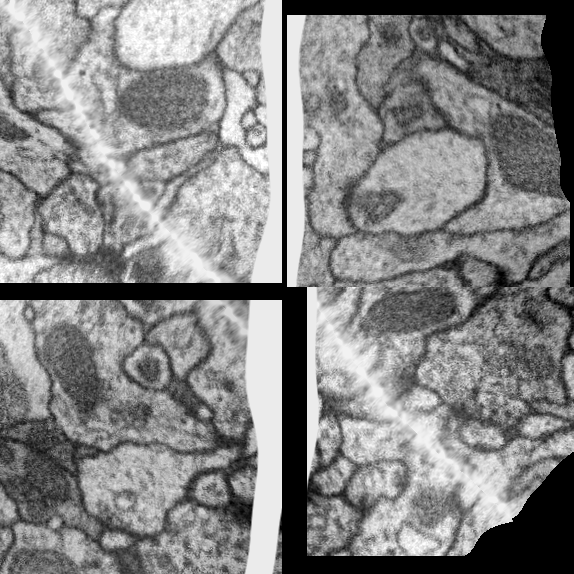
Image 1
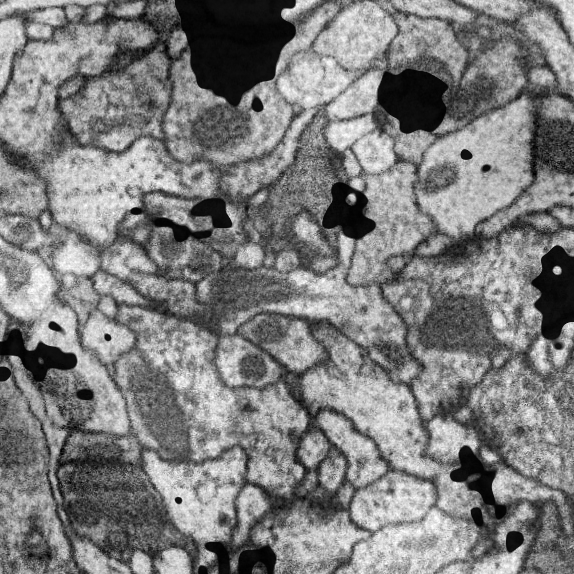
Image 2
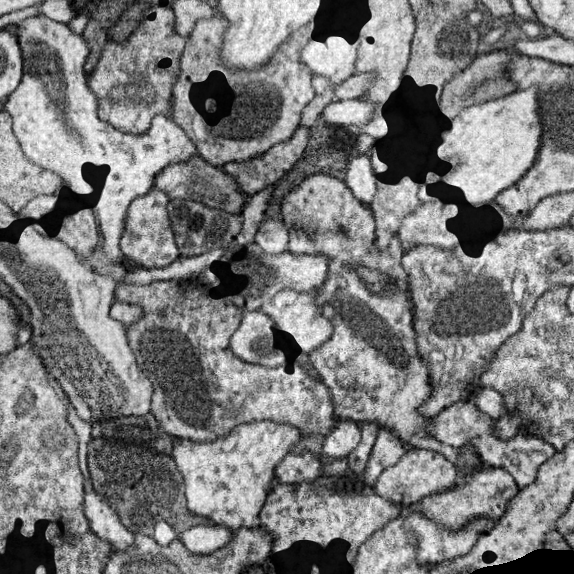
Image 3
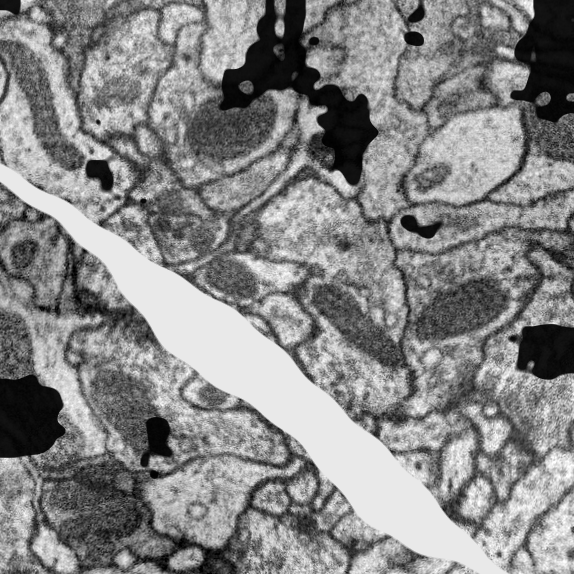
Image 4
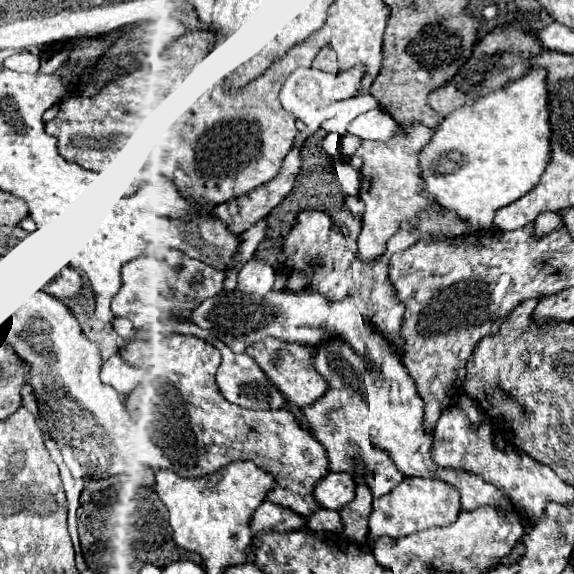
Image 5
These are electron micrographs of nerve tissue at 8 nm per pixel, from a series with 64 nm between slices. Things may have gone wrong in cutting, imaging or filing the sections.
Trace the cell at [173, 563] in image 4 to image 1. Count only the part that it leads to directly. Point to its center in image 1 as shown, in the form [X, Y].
[113, 540]

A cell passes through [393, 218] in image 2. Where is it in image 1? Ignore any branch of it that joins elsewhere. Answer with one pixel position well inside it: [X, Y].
[315, 53]

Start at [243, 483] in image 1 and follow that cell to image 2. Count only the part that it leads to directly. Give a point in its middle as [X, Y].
[314, 447]

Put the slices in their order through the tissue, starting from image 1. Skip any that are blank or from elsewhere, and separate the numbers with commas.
1, 4, 3, 5, 2

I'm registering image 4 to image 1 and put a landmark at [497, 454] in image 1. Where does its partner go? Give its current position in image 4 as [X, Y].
[530, 468]

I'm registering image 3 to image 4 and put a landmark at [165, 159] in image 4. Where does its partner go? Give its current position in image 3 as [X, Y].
[184, 143]

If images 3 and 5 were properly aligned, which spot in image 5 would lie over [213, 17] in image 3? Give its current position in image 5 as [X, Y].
[186, 33]

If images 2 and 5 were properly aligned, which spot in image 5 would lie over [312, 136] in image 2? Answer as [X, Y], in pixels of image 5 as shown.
[318, 147]

